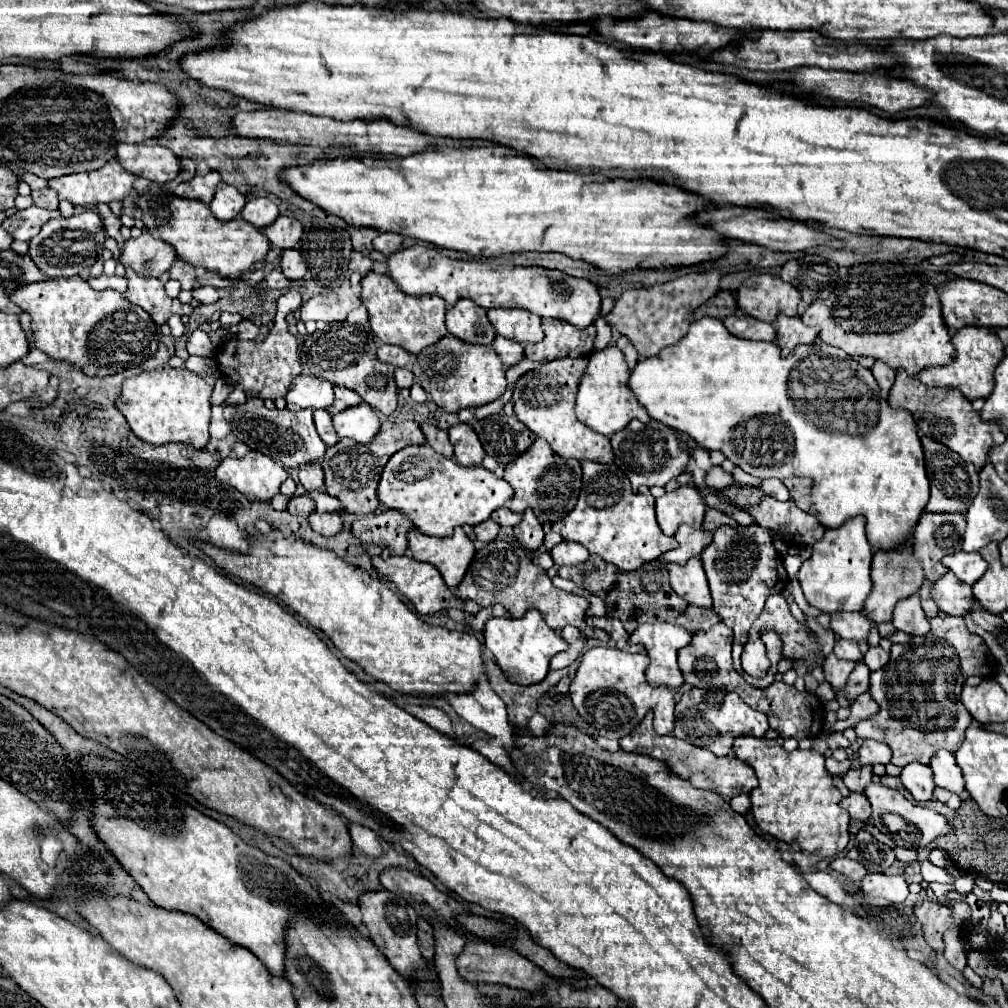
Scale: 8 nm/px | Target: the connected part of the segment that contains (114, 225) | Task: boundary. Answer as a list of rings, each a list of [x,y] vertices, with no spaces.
[[[98,203],[98,205],[96,205],[96,208],[103,219],[104,229],[107,235],[117,241],[119,250],[122,251],[125,239],[120,233],[120,228],[122,226],[120,218],[116,217],[111,212],[108,204]]]

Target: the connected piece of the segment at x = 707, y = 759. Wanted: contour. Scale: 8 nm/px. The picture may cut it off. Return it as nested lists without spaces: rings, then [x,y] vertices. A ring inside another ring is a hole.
[[[646,713],[646,717],[640,721],[640,725],[632,733],[628,733],[626,737],[620,739],[620,749],[626,753],[640,753],[640,755],[650,755],[654,759],[660,759],[680,779],[690,781],[698,789],[718,793],[718,795],[722,795],[722,799],[732,799],[738,793],[750,793],[758,785],[754,769],[748,763],[740,761],[738,757],[734,757],[734,755],[716,757],[708,749],[690,745],[688,741],[676,739],[674,735],[664,735],[664,737],[658,735],[652,729],[652,713]]]

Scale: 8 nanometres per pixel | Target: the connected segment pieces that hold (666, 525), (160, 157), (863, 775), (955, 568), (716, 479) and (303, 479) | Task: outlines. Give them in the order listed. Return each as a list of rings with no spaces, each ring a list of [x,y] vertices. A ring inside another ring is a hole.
[[[680,485],[676,491],[656,499],[656,517],[664,535],[674,535],[682,523],[700,529],[704,521],[704,509],[706,505],[702,495],[690,485]]]
[[[124,145],[116,147],[116,159],[120,161],[122,167],[132,171],[138,177],[156,181],[156,183],[166,183],[176,179],[180,173],[180,161],[178,157],[162,145]]]
[[[862,765],[858,769],[848,769],[842,777],[844,785],[850,791],[864,791],[864,787],[870,783],[870,779],[872,779],[872,767],[868,767],[868,765]]]
[[[956,551],[952,555],[946,555],[942,563],[966,585],[974,585],[986,573],[986,561],[982,559],[980,553]]]
[[[712,467],[710,473],[708,473],[708,477],[706,477],[706,483],[708,483],[710,487],[722,489],[722,487],[726,487],[726,485],[732,485],[732,483],[734,483],[734,477],[732,477],[732,473],[722,471],[720,467]]]
[[[304,465],[300,467],[300,483],[306,491],[322,489],[324,487],[324,473],[320,465]]]

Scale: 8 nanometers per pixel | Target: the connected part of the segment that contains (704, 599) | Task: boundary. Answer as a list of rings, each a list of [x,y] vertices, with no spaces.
[[[700,557],[688,559],[686,565],[668,565],[672,589],[692,605],[712,607],[712,597]]]

